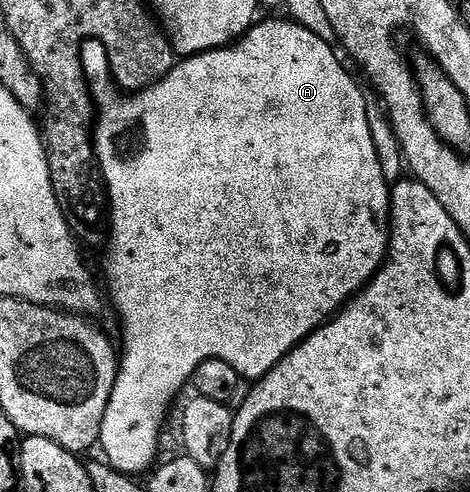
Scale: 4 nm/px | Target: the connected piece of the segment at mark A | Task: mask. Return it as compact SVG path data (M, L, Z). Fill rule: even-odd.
M272 16L269 22L263 22L263 20L257 21L247 34L221 49L207 50L204 54L193 54L185 57L183 60L177 61L176 65L172 67L172 71L162 81L155 82L153 86L148 86L142 91L129 93L127 96L118 89L109 71L108 53L104 45L98 40L89 38L87 42L83 42L80 46L80 63L84 69L84 76L88 79L95 109L98 111L94 118L94 145L98 169L104 179L104 185L108 192L110 226L112 222L112 243L109 244L108 255L104 258L104 278L108 281L106 294L107 297L108 294L112 297L112 306L116 309L117 316L120 317L120 330L124 333L124 354L122 350L118 358L116 383L110 392L110 400L106 404L106 416L102 420L102 432L100 433L98 446L99 449L104 449L105 455L103 454L103 457L108 465L113 470L117 470L119 474L140 476L138 474L142 473L143 470L148 472L153 469L156 462L154 461L156 458L156 445L160 442L160 429L164 426L164 416L168 412L168 405L171 404L174 394L178 393L186 384L191 383L192 373L196 371L198 364L202 364L211 358L217 358L218 360L226 360L226 364L230 364L230 368L238 371L241 379L259 380L265 378L299 342L303 342L309 334L313 334L325 322L329 321L333 315L343 310L347 306L348 301L356 297L363 290L367 282L380 271L381 266L384 265L385 258L388 257L388 237L392 234L392 192L388 177L382 172L382 164L378 160L378 152L374 148L374 136L370 136L370 120L366 120L364 90L362 86L359 86L348 75L347 68L340 63L341 55L339 53L336 55L332 51L334 49L333 43L326 40L318 40L318 36L314 36L314 32L306 32L306 28L302 28L287 17L276 17L280 16Z

